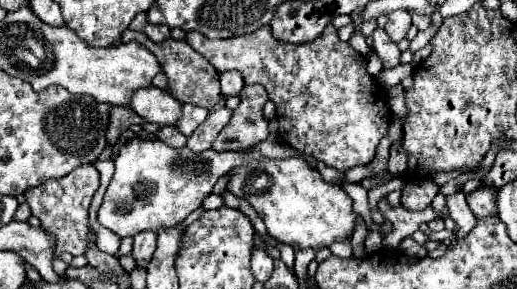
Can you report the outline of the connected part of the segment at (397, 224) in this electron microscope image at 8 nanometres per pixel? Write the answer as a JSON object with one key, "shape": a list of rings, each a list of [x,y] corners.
{"shape":[[[386,196],[378,202],[378,210],[382,212],[382,216],[386,220],[392,222],[392,232],[386,234],[383,239],[383,245],[396,249],[400,240],[412,236],[422,222],[430,222],[434,218],[438,218],[438,214],[428,208],[428,210],[420,210],[420,212],[412,212],[412,210],[406,210],[402,206],[390,206]]]}

